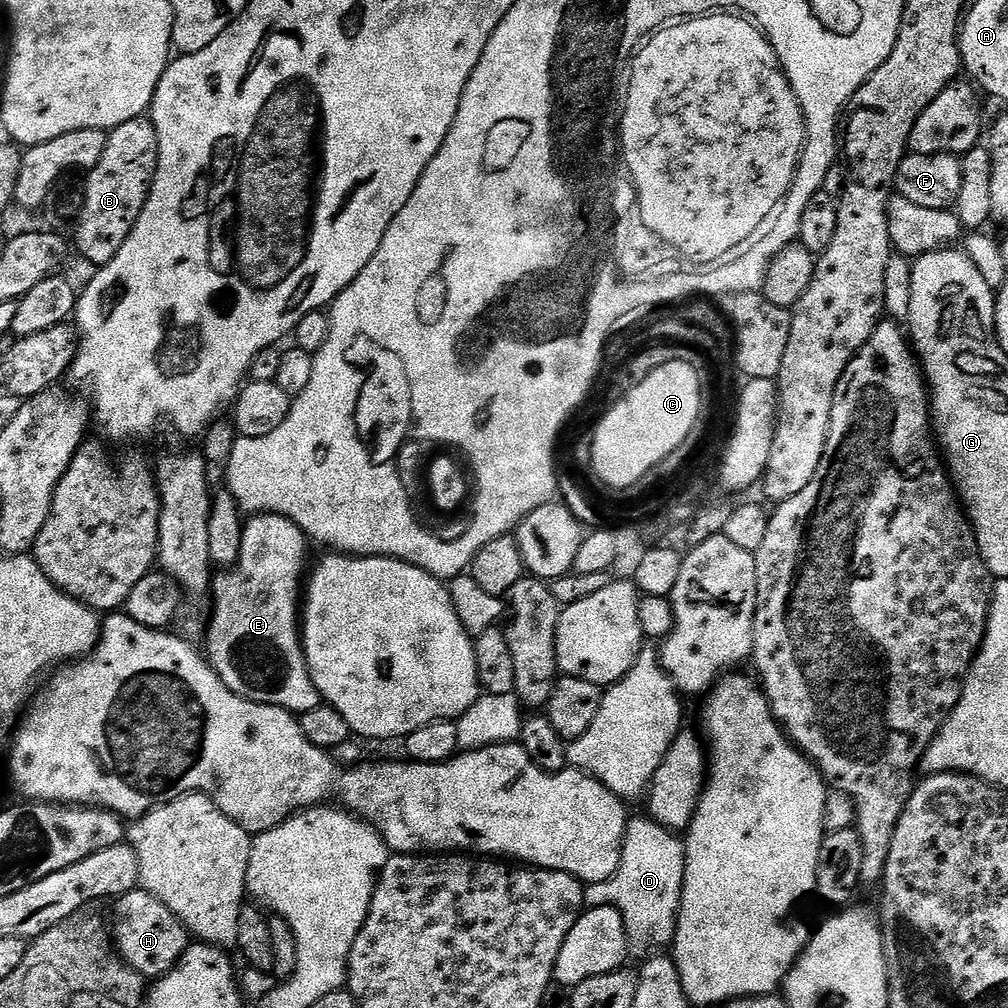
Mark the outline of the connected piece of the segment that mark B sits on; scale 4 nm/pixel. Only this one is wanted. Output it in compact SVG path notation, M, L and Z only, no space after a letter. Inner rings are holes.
M151 119L122 122L122 126L108 132L106 154L102 154L102 162L87 173L88 181L82 184L84 209L80 223L74 229L75 251L77 248L95 266L103 266L122 250L122 242L126 242L146 206L157 166L158 134Z

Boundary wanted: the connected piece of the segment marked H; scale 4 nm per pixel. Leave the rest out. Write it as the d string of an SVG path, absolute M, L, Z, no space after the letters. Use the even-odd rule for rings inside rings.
M128 892L113 904L116 905L112 908L112 916L110 915L110 935L120 959L145 978L165 976L190 946L188 929L149 892Z

